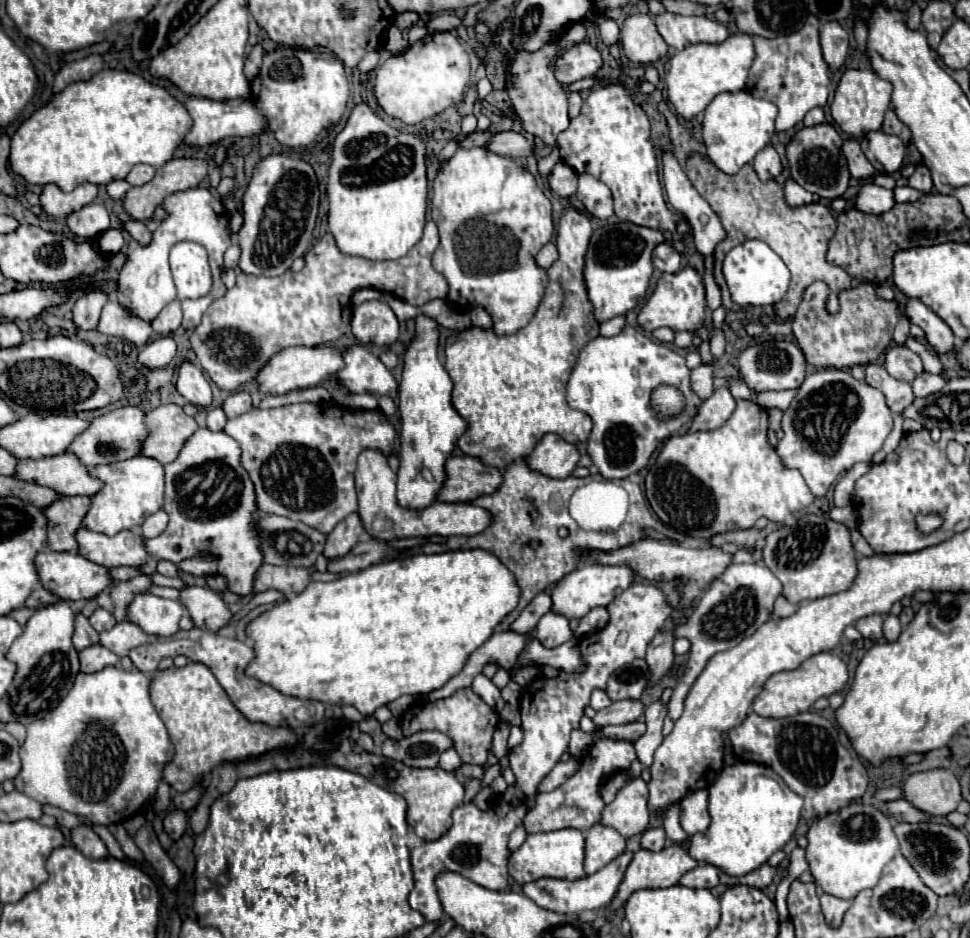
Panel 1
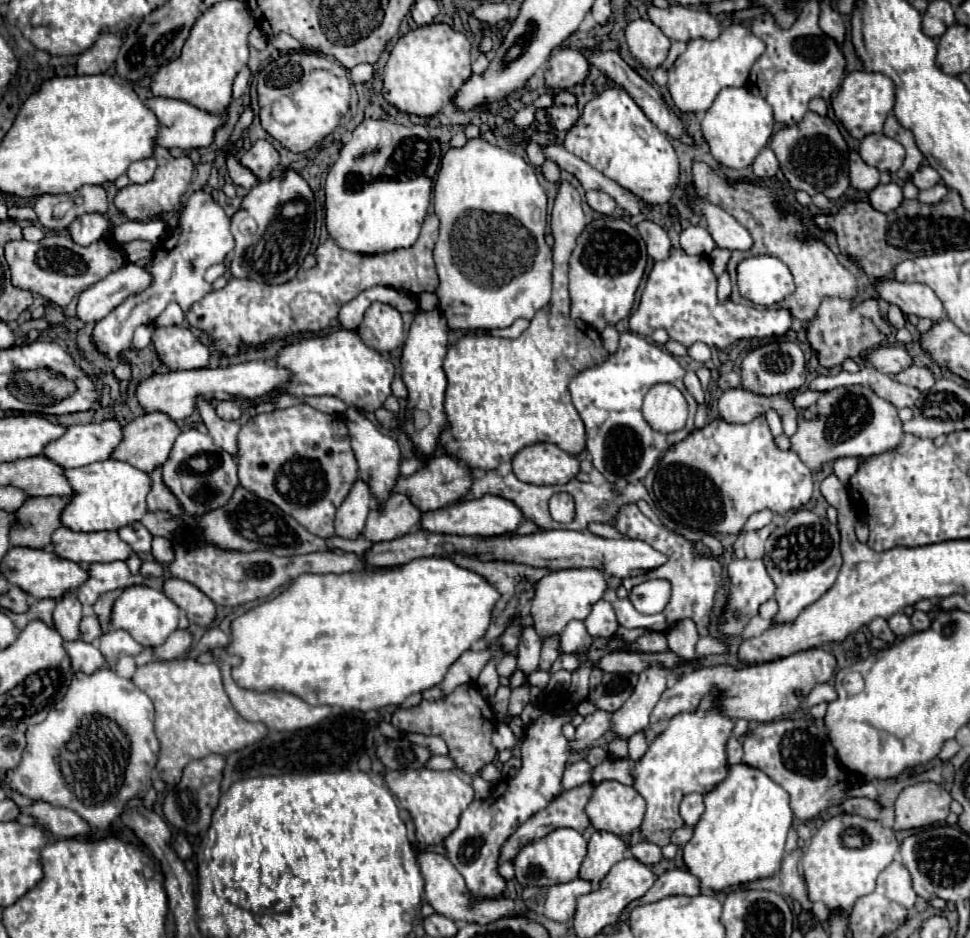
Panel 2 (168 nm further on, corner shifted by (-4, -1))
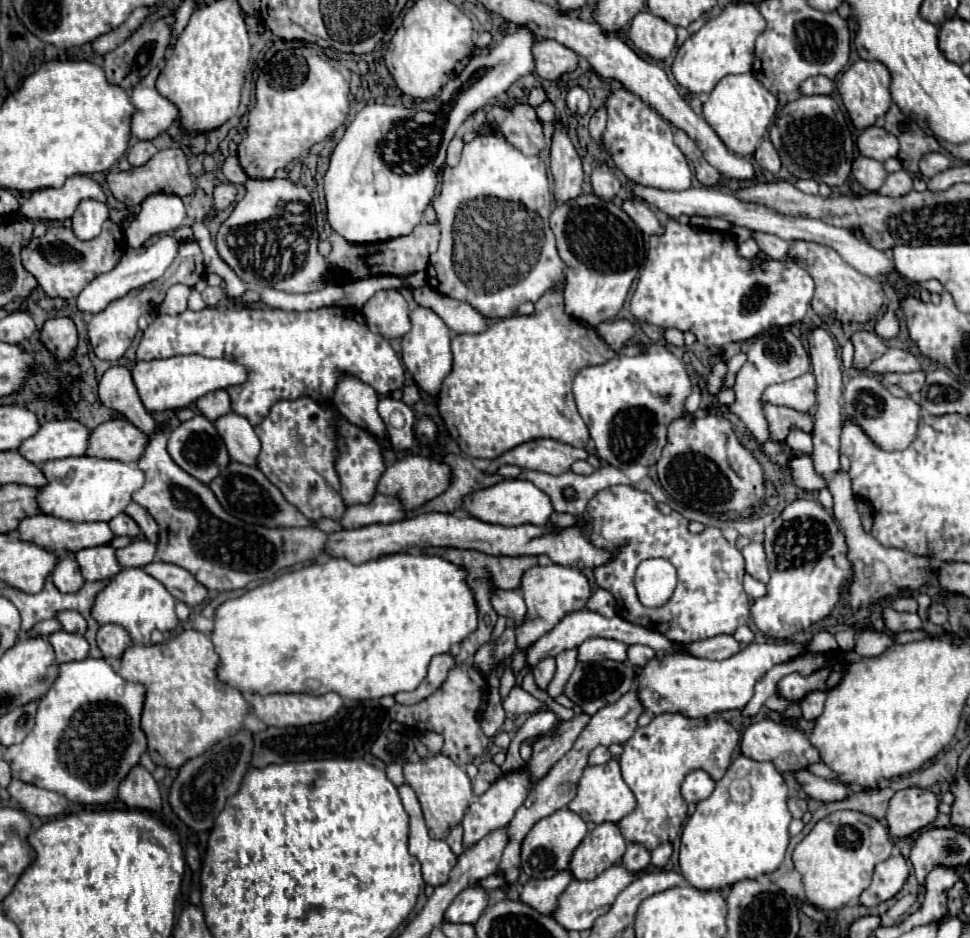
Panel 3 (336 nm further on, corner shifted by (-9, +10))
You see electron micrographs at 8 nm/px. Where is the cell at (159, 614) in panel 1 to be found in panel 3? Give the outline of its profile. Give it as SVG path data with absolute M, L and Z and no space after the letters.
M122 568L104 590L96 594L96 604L92 606L92 618L104 626L104 624L118 624L122 626L130 636L134 644L148 644L150 632L170 632L176 628L178 618L174 614L174 596L150 574L146 574L142 568Z

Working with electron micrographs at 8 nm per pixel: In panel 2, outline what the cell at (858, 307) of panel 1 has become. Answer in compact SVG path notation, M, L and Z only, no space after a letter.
M827 297L823 299L815 319L807 323L807 341L811 349L817 353L819 365L825 369L843 365L845 359L863 357L865 351L871 351L879 347L883 341L887 341L889 333L891 333L891 327L881 317L877 299L867 299L867 301L853 305L849 299Z

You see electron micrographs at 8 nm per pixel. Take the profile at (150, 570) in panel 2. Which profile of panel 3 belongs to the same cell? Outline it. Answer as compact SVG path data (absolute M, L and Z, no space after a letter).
M134 538L126 548L116 550L116 558L120 560L120 566L124 568L142 568L150 564L156 556L156 544L144 538Z

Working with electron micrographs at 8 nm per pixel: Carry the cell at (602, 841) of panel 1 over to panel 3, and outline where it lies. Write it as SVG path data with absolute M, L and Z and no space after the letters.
M612 822L598 824L574 850L568 870L576 880L592 880L612 864L620 862L626 852L626 840Z

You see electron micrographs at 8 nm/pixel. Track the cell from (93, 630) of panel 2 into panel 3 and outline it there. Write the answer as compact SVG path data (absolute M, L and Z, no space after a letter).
M72 610L58 612L54 618L60 622L64 632L72 632L72 634L80 634L80 636L86 632L86 620L78 612L72 612Z

